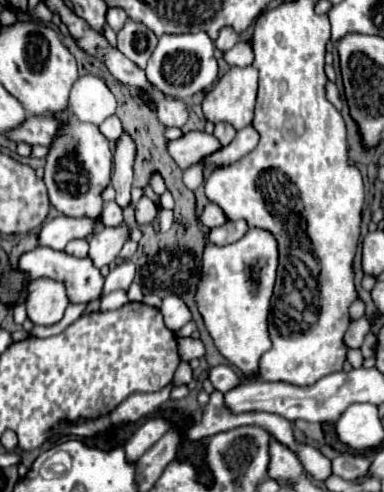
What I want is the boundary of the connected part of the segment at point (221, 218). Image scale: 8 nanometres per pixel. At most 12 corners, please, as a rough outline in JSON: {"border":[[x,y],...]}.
{"border":[[214,203],[202,209],[200,223],[208,229],[224,225],[226,215]]}

